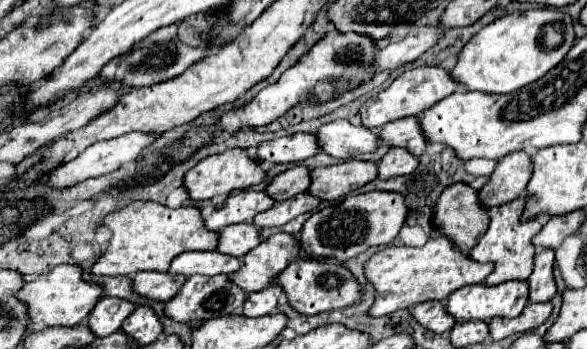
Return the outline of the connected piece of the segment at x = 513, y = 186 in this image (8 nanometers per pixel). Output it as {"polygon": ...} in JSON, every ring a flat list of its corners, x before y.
{"polygon":[[525,152,503,156,489,182,479,190,479,202,485,208,495,208,519,198,531,178,531,158]]}

